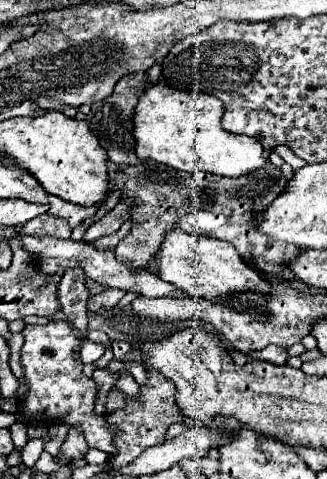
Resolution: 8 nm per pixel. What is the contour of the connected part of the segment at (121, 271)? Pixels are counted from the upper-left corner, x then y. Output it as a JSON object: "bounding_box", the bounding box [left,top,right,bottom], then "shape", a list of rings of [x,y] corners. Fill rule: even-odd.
{"bounding_box":[23,236,183,298],"shape":[[[23,236],[23,246],[25,250],[29,250],[35,260],[41,264],[41,270],[45,274],[55,274],[55,272],[63,272],[67,268],[73,266],[81,266],[85,270],[85,276],[109,286],[109,288],[121,288],[125,292],[135,292],[147,298],[163,298],[163,296],[181,296],[183,292],[177,290],[171,282],[161,280],[157,274],[149,272],[147,268],[141,270],[133,270],[129,264],[117,260],[113,250],[97,250],[95,246],[87,244],[87,242],[75,242],[75,240],[57,240],[57,238],[33,238],[33,236]]]}

